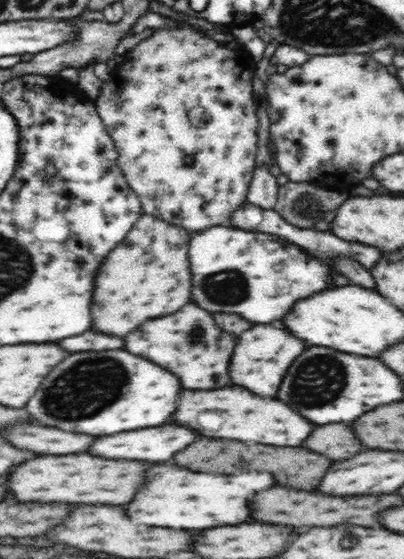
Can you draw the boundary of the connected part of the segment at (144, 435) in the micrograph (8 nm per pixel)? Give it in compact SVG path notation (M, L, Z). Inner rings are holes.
M165 424L159 428L141 428L135 432L121 432L117 436L101 436L97 444L93 446L93 456L105 456L105 458L125 458L125 460L153 460L153 462L165 462L171 460L177 452L185 450L193 440L197 440L199 434L181 426L181 424Z

